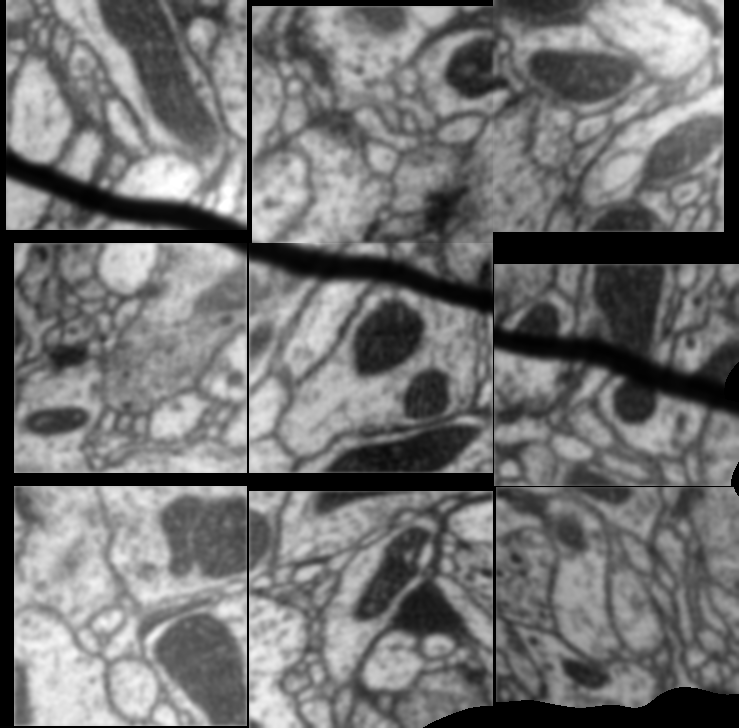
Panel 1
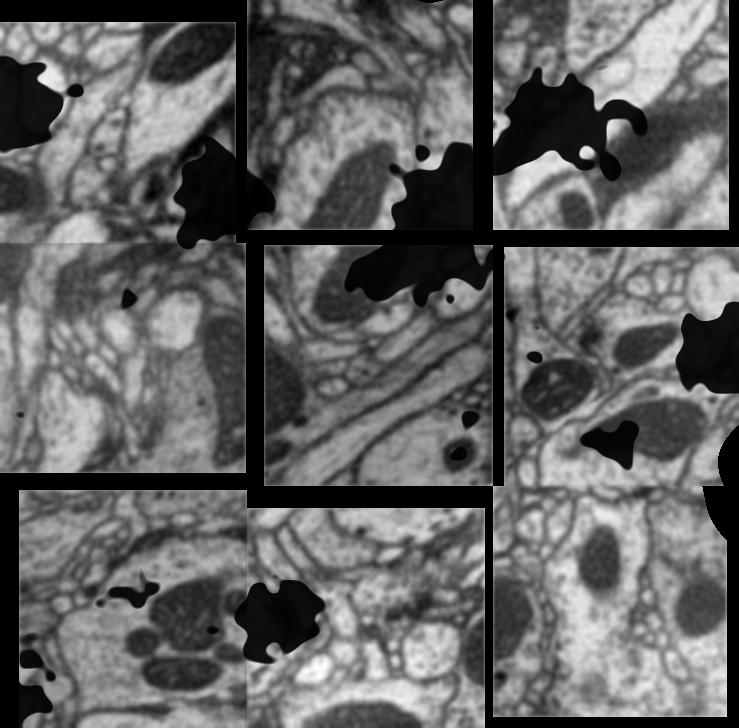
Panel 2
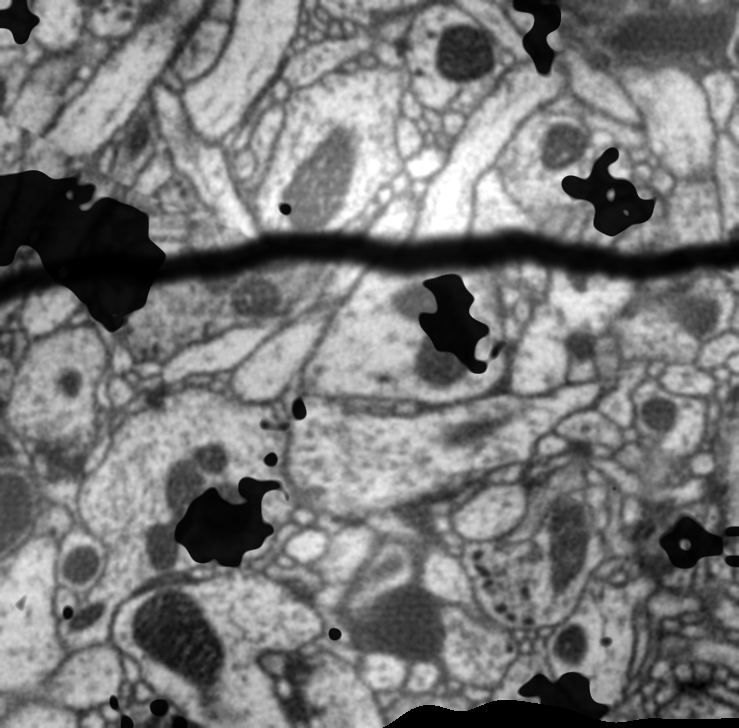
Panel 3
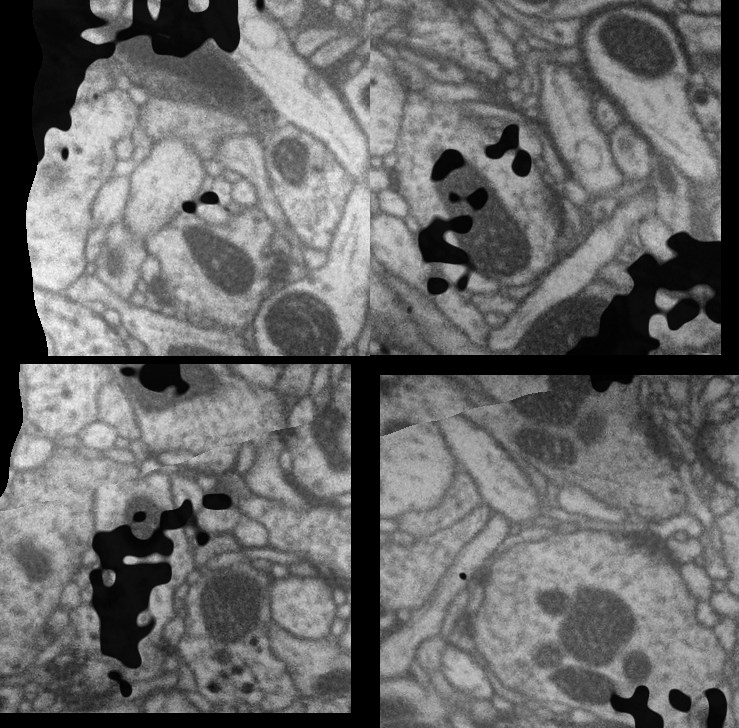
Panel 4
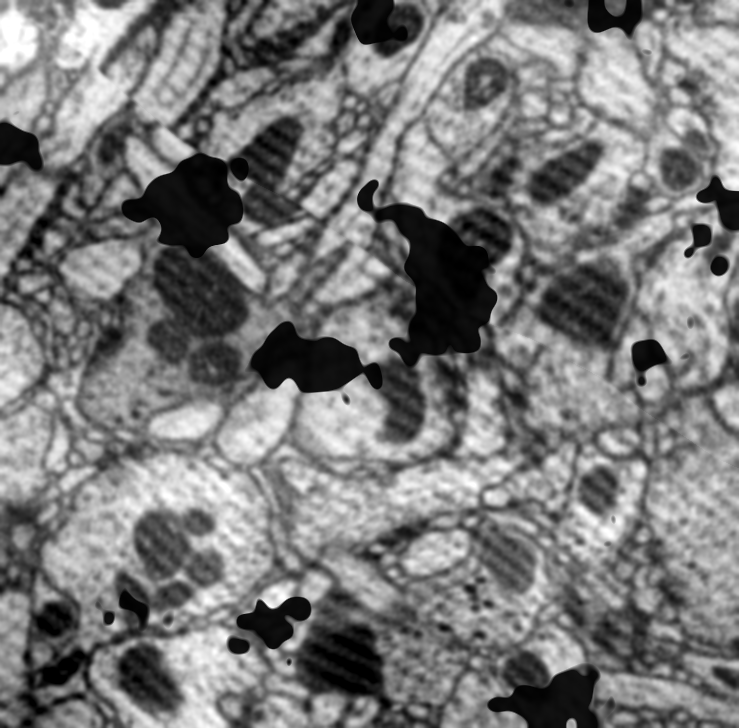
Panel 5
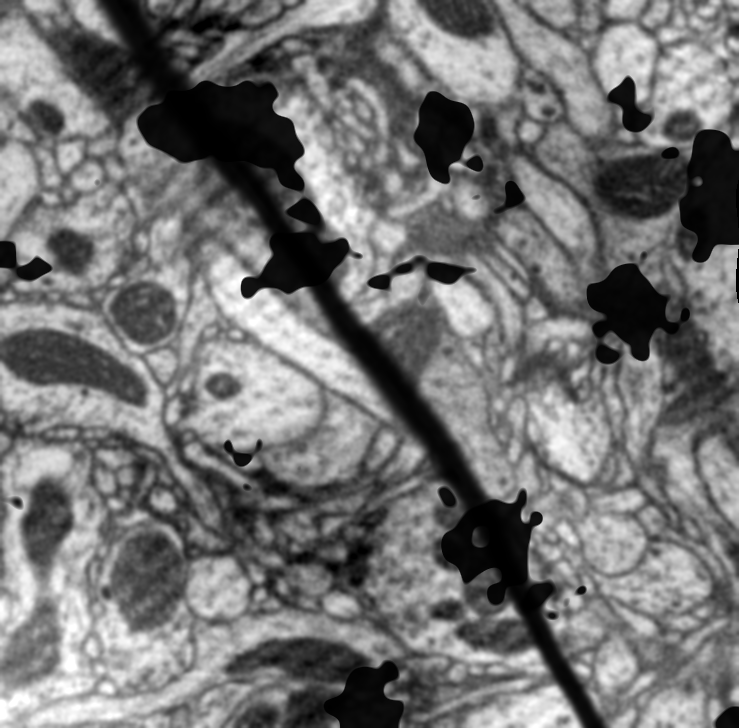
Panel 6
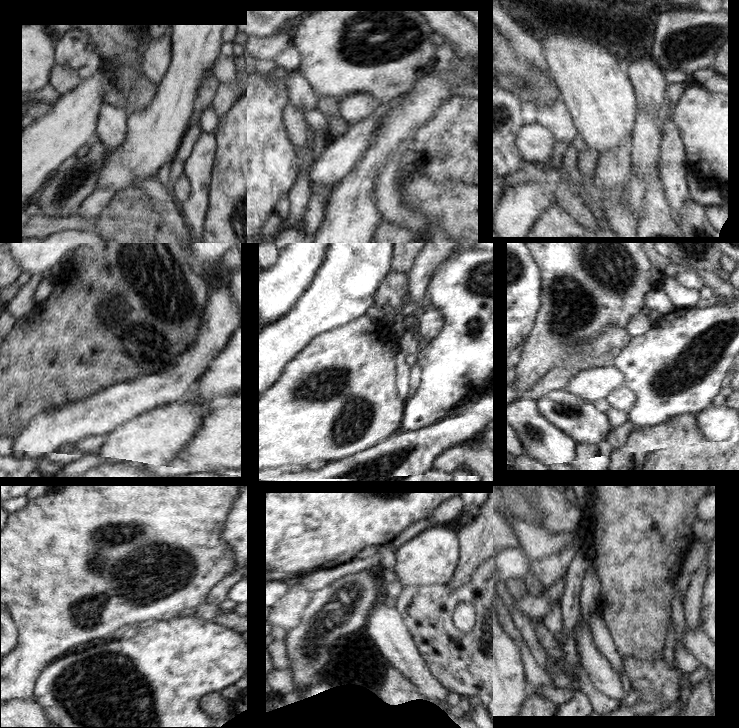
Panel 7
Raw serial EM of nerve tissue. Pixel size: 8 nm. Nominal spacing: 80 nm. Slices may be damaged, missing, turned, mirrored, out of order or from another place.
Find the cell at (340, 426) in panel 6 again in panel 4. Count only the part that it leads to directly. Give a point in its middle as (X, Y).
(462, 496)

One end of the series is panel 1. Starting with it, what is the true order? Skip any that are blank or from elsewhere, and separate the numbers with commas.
1, 7, 3, 5, 4, 2, 6

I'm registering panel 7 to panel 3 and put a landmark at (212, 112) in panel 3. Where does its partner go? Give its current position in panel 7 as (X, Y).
(155, 138)

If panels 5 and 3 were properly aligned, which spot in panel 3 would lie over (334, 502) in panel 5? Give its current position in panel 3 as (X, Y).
(362, 442)

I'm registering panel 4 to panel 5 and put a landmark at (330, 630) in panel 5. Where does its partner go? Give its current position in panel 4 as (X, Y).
(411, 718)

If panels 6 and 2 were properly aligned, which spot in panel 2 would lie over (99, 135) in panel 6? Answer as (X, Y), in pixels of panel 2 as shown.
(637, 254)

